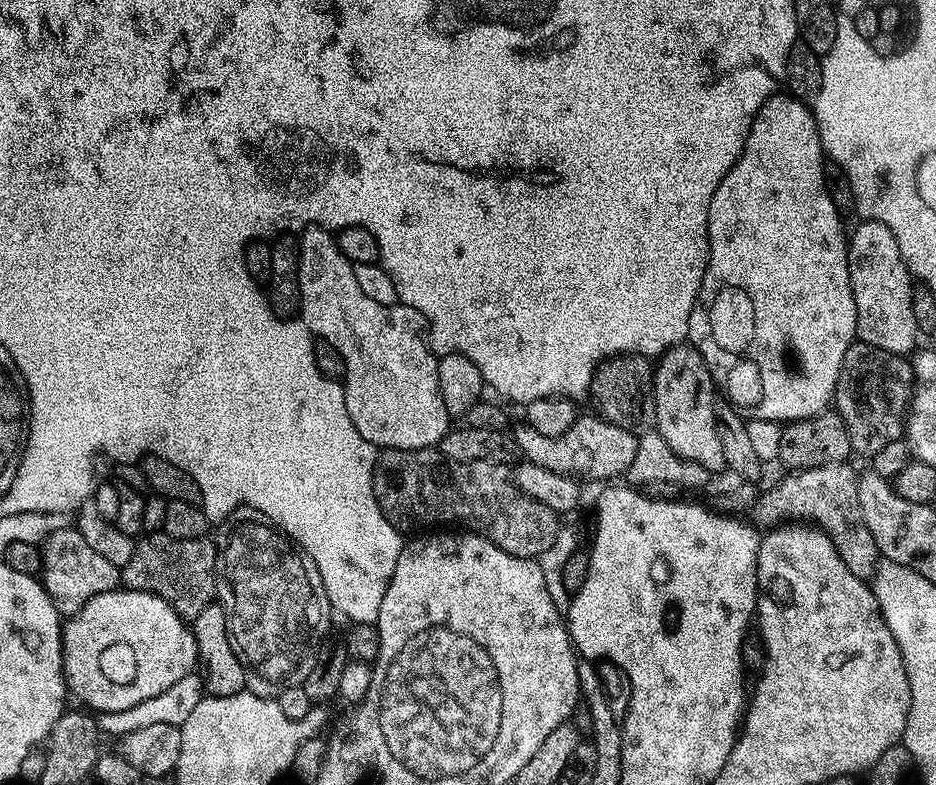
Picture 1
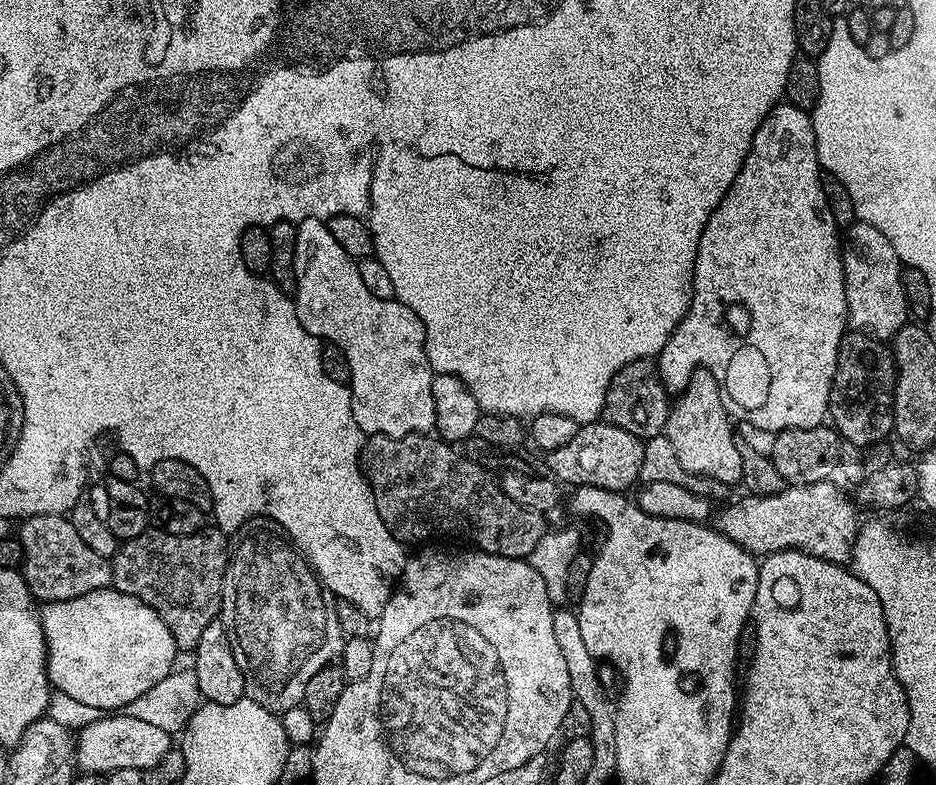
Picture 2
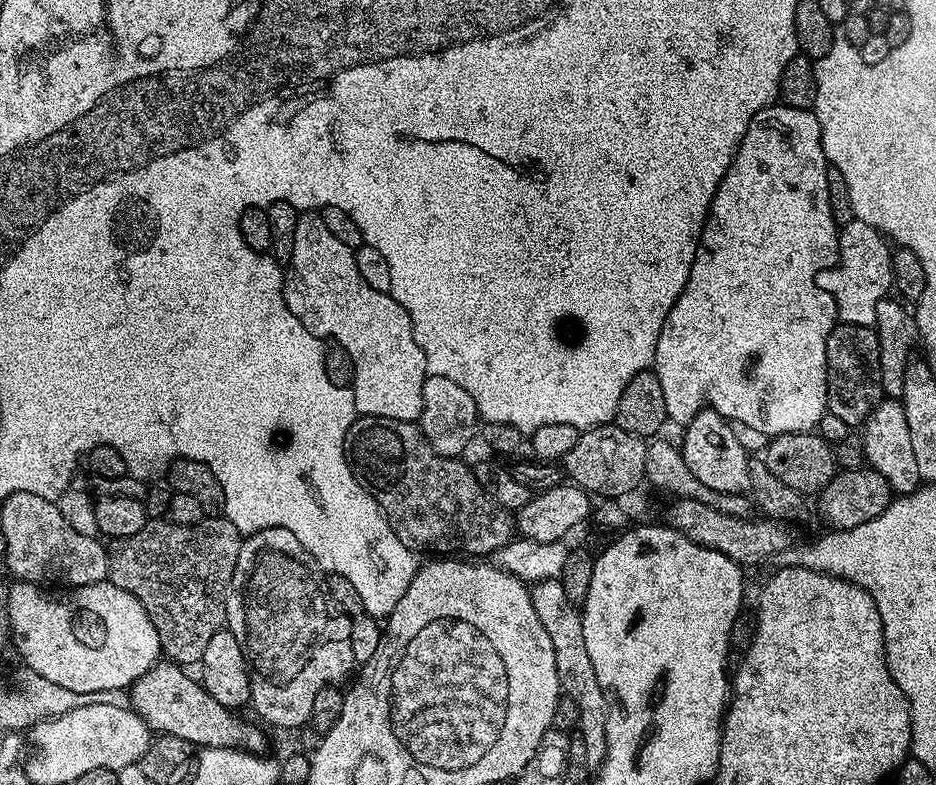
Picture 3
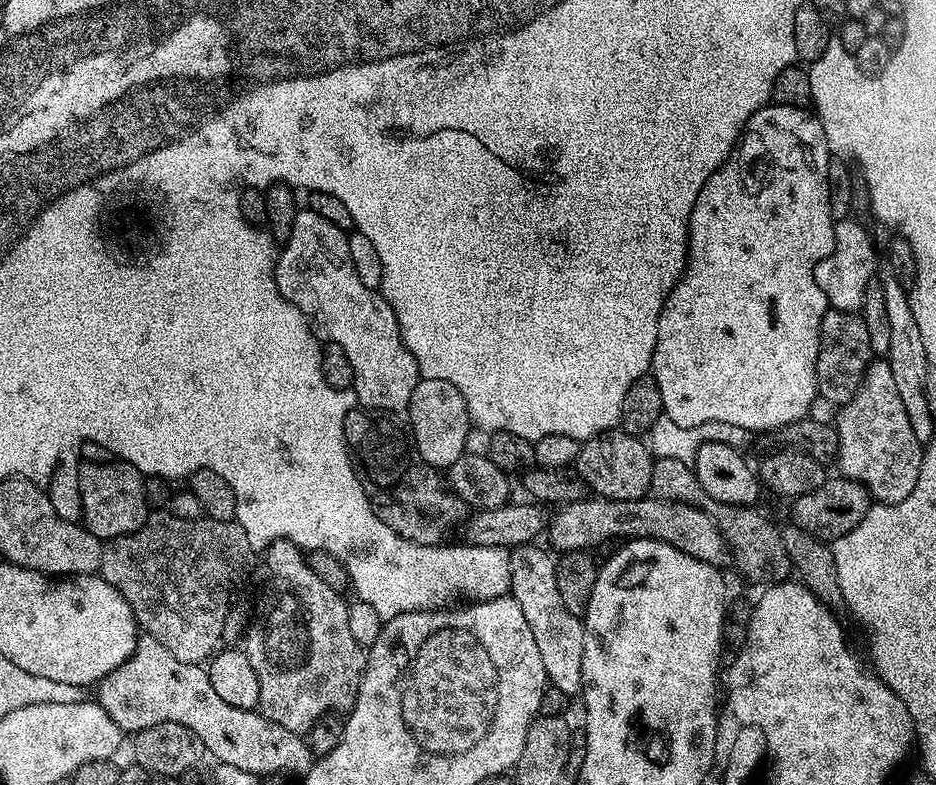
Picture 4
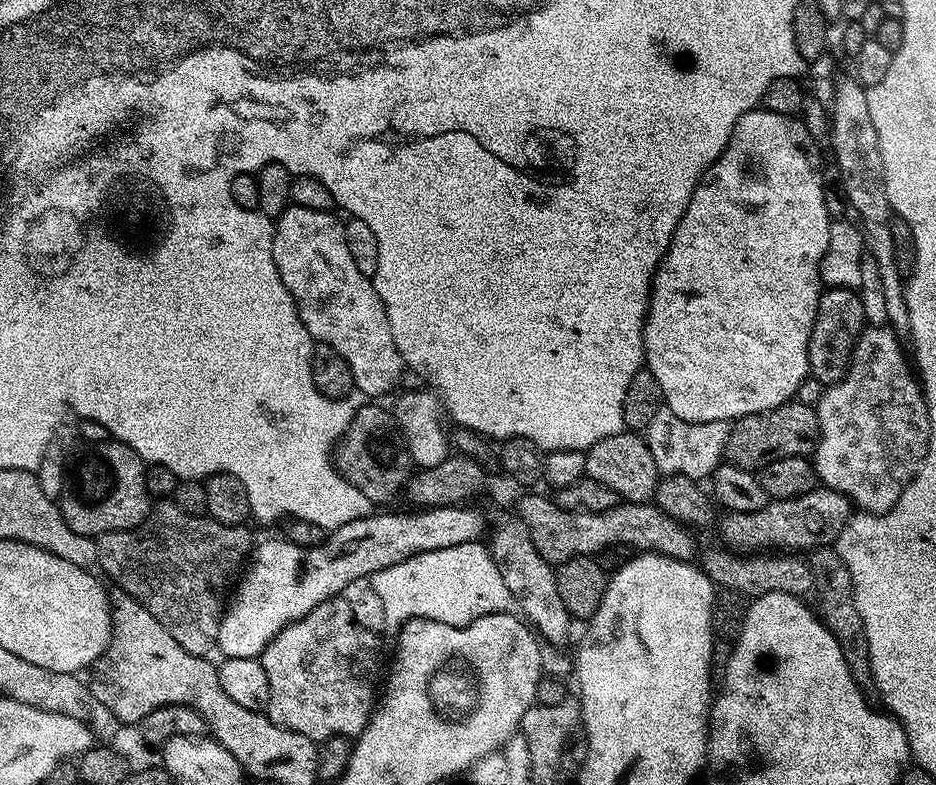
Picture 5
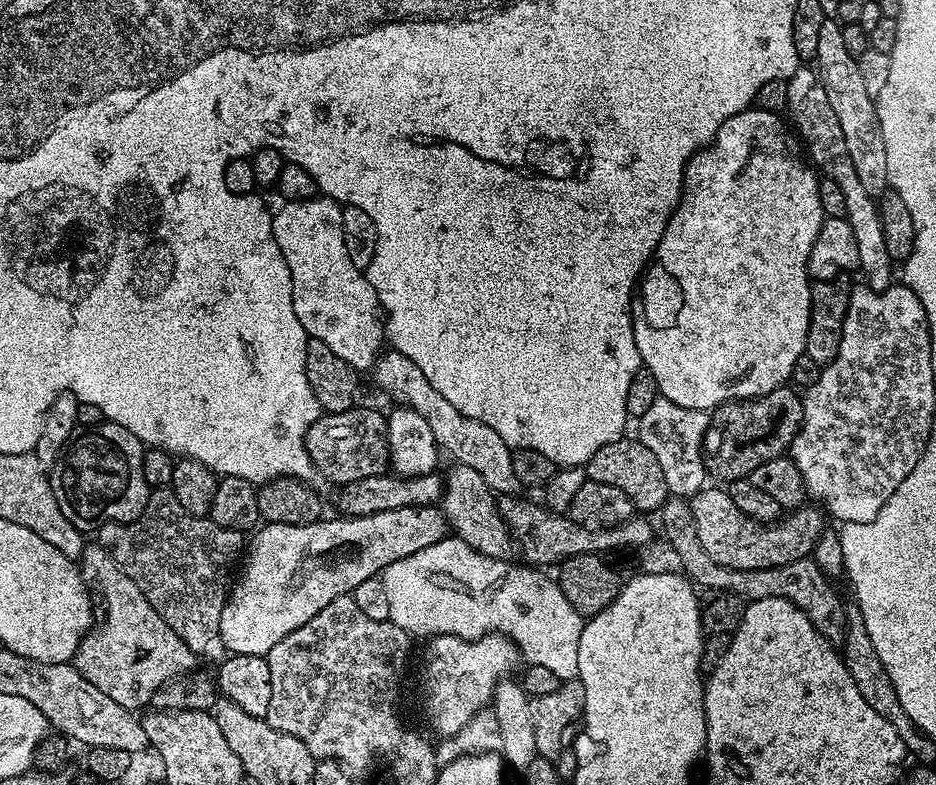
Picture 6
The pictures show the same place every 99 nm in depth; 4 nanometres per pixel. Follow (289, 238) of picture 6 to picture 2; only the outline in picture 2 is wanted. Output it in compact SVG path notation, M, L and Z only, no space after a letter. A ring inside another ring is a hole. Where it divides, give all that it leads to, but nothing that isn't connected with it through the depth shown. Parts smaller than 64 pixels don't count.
M303 218L296 224L296 245L294 246L294 274L296 290L294 303L302 326L321 341L329 340L340 347L339 355L348 363L354 422L358 422L365 437L370 436L419 436L428 434L436 427L434 410L433 370L426 358L424 327L401 300L395 298L374 298L362 283L360 265L353 260L338 241L330 234L327 223L318 218Z

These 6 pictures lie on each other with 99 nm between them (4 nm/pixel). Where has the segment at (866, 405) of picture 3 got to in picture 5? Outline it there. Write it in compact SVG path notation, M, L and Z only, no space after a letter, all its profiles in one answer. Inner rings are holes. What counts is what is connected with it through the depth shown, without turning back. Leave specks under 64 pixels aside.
M825 287L820 294L820 301L814 314L814 326L810 330L810 342L808 343L808 370L811 379L817 380L820 386L836 384L846 374L846 370L852 361L852 351L858 342L861 332L866 327L862 302L859 291L851 288Z

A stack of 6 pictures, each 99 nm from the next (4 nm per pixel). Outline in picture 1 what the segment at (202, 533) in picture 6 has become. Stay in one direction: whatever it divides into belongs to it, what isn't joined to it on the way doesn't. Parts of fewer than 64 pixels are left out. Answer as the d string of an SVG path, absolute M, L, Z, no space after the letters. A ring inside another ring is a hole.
M164 531L152 535L141 535L135 541L130 556L130 562L122 570L122 584L125 589L133 592L149 592L162 598L186 622L195 620L198 614L208 604L217 599L216 577L218 575L218 548L211 544L211 539L203 540L175 540L167 536Z

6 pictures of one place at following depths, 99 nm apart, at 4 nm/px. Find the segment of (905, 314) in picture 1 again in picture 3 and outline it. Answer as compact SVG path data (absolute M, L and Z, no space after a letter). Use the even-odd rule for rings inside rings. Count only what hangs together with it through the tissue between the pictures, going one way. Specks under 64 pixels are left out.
M855 218L843 225L839 234L840 258L833 267L820 269L816 285L834 298L839 323L873 327L878 314L878 302L882 302L892 288L893 249L884 233Z

